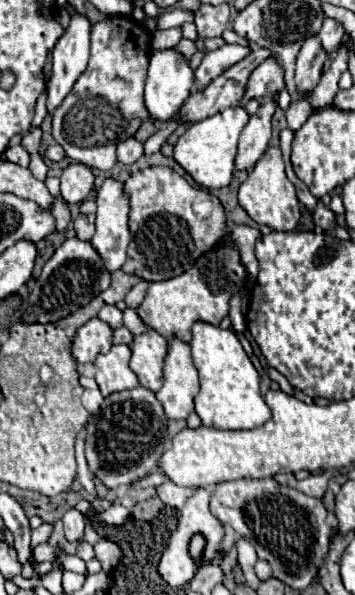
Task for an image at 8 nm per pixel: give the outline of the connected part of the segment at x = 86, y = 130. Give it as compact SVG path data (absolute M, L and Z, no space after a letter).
M105 17L91 27L91 57L87 69L53 113L53 139L65 149L69 159L103 171L113 169L117 163L117 145L131 139L143 121L151 121L143 103L149 55L149 31L129 17Z

